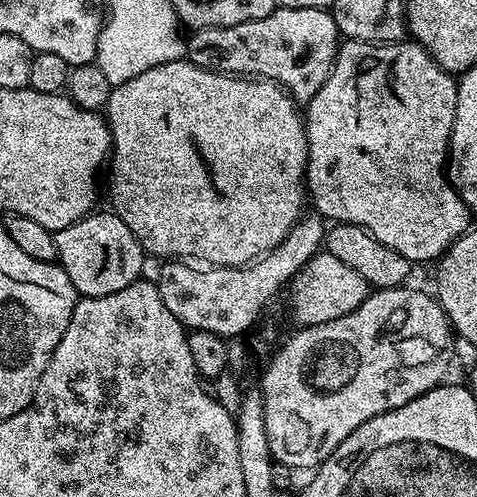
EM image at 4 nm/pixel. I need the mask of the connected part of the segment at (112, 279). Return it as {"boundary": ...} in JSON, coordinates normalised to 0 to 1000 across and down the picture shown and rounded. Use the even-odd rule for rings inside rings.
{"boundary":[[[193,427],[172,437],[161,449],[122,463],[115,469],[119,497],[119,531],[145,553],[145,569],[153,569],[159,592],[176,598],[210,598],[237,594],[237,586],[254,586],[254,577],[270,577],[294,563],[304,511],[291,485],[262,457],[254,439],[239,427]]]}

